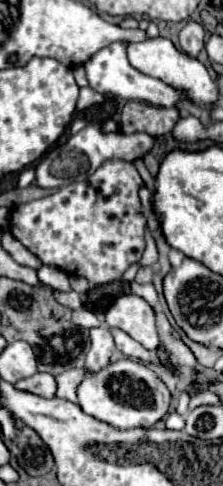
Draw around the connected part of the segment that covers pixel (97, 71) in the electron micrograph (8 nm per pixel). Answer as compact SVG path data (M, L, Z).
M111 43L111 45L103 47L97 55L93 55L85 63L85 71L87 71L89 87L95 89L97 93L103 93L103 95L115 95L115 97L121 97L125 101L145 101L145 103L153 103L157 107L175 107L179 99L185 99L181 95L181 91L161 83L159 79L147 77L141 71L137 71L135 67L131 67L131 63L125 59L125 45L123 43Z

